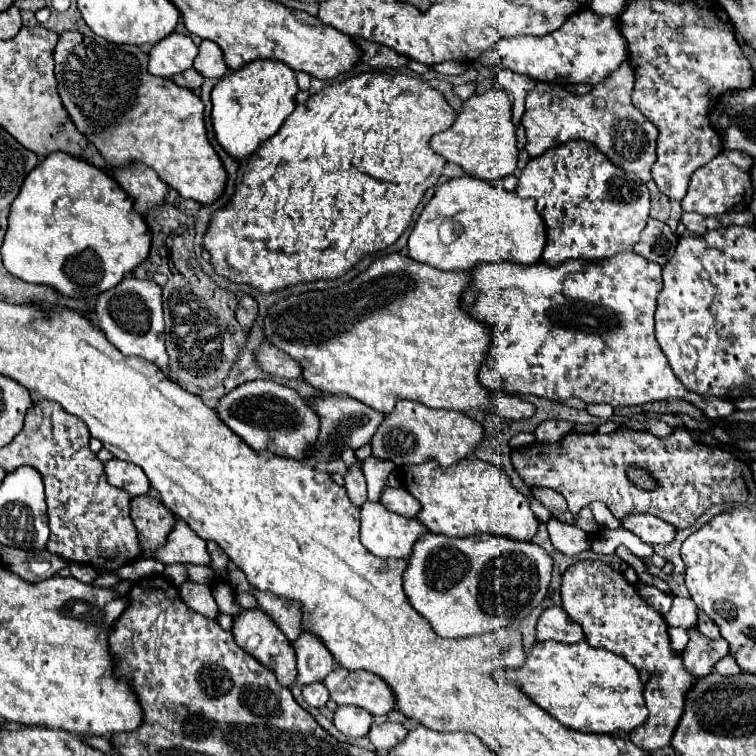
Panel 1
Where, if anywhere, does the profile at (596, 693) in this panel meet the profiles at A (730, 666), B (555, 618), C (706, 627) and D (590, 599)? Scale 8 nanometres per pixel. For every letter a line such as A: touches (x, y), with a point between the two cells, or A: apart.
A: apart
B: touches (560, 641)
C: apart
D: touches (612, 653)

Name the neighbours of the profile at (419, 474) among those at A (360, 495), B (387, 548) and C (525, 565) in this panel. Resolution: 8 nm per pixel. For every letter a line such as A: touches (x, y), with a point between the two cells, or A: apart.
A: apart
B: touches (422, 522)
C: touches (479, 533)

